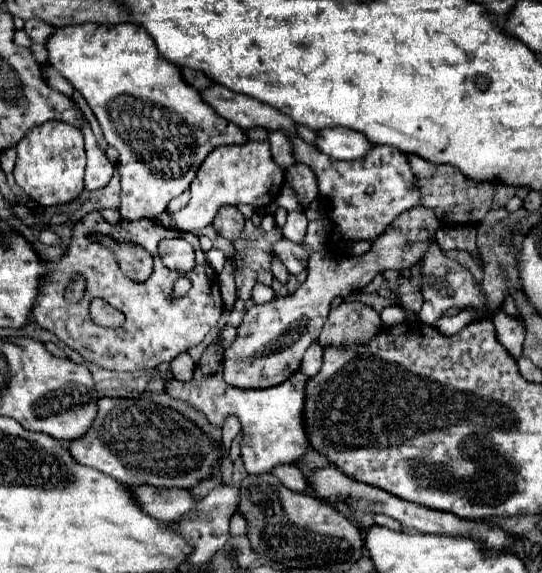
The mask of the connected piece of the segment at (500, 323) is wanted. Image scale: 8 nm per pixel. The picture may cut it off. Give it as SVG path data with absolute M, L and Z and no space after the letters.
M503 309L495 311L491 315L491 321L495 325L495 331L497 331L497 337L499 337L499 343L505 345L505 349L517 359L521 355L521 345L523 345L523 339L525 339L525 321L521 317L513 317L513 315L507 315Z

